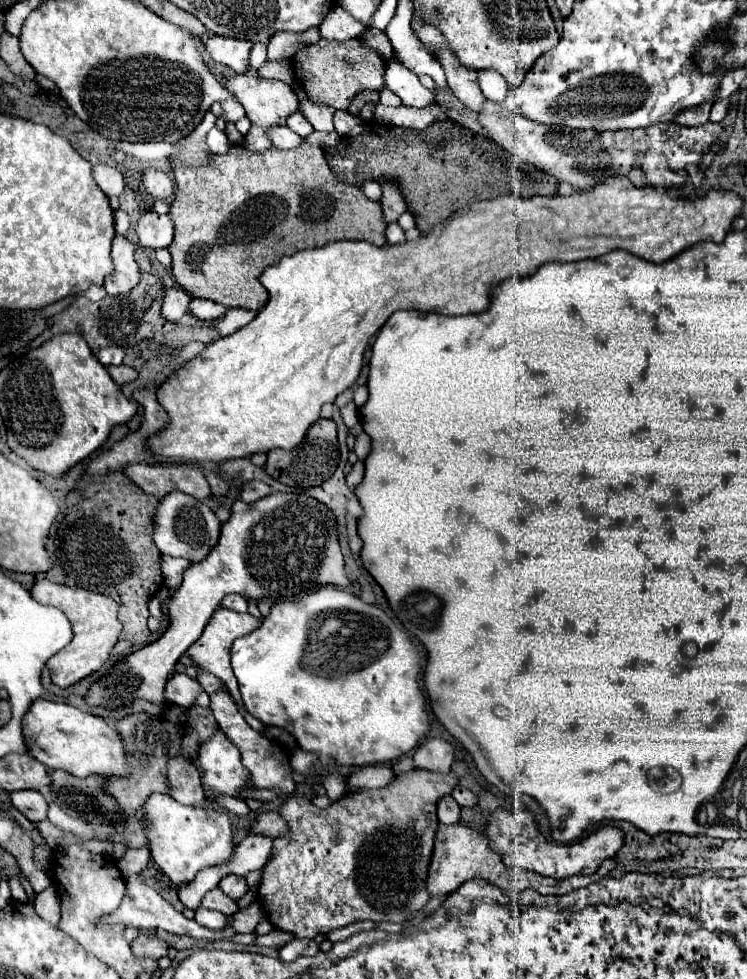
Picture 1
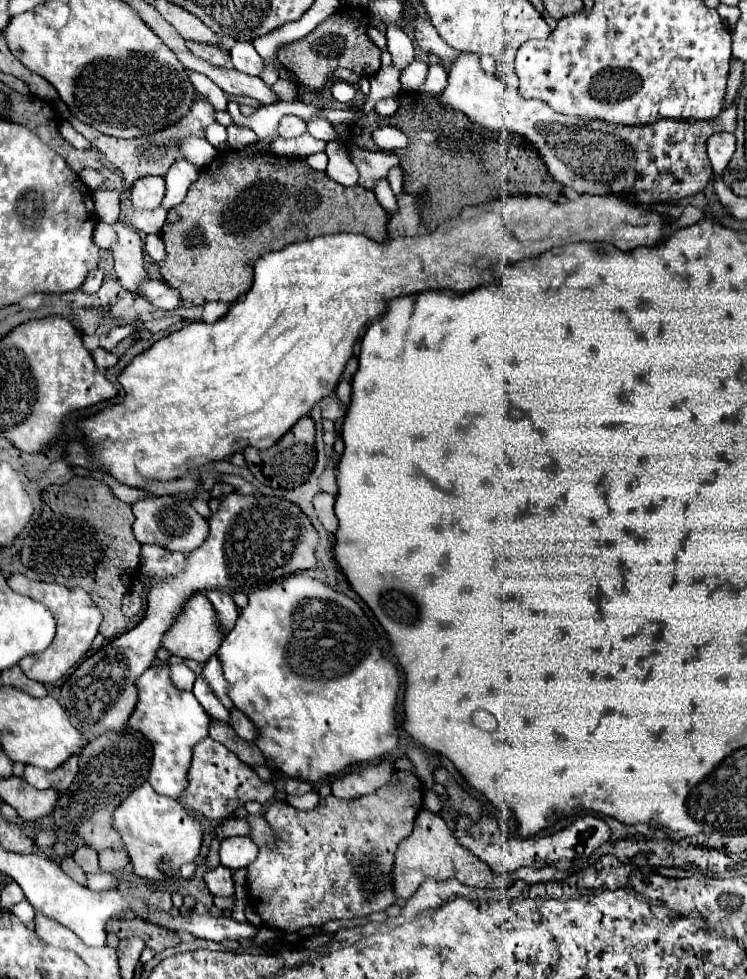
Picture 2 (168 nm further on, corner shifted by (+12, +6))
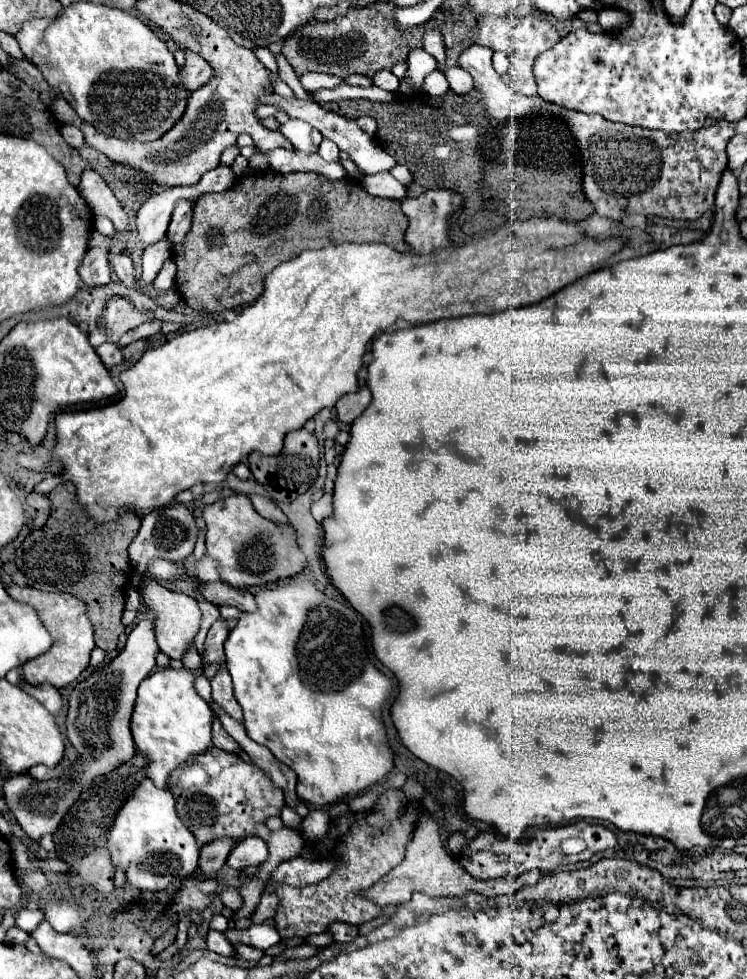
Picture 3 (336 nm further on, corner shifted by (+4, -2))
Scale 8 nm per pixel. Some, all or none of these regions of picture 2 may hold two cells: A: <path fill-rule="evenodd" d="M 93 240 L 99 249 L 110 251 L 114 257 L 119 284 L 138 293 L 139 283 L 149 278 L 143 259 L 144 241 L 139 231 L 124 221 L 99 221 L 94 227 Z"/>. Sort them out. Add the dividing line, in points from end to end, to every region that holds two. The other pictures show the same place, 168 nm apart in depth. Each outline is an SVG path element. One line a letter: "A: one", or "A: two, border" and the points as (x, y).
A: two, border (111, 223), (110, 227), (115, 236), (110, 246), (110, 251)

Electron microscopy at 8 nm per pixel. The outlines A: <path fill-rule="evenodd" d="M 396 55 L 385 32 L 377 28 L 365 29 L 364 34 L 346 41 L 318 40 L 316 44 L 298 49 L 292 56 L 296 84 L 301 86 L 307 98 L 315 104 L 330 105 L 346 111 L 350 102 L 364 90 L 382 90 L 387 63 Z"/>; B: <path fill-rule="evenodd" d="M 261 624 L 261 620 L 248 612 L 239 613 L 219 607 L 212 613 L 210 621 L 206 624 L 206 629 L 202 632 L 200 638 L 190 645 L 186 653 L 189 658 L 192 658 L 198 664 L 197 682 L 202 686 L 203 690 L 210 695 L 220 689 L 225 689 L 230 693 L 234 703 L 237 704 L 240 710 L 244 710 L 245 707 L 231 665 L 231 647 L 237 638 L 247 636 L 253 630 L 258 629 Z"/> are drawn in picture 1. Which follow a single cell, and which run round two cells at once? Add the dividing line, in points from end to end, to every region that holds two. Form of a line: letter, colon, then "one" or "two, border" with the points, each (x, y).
A: two, border (356, 39), (369, 47), (386, 63)
B: two, border (198, 667), (211, 671), (223, 682), (225, 688)

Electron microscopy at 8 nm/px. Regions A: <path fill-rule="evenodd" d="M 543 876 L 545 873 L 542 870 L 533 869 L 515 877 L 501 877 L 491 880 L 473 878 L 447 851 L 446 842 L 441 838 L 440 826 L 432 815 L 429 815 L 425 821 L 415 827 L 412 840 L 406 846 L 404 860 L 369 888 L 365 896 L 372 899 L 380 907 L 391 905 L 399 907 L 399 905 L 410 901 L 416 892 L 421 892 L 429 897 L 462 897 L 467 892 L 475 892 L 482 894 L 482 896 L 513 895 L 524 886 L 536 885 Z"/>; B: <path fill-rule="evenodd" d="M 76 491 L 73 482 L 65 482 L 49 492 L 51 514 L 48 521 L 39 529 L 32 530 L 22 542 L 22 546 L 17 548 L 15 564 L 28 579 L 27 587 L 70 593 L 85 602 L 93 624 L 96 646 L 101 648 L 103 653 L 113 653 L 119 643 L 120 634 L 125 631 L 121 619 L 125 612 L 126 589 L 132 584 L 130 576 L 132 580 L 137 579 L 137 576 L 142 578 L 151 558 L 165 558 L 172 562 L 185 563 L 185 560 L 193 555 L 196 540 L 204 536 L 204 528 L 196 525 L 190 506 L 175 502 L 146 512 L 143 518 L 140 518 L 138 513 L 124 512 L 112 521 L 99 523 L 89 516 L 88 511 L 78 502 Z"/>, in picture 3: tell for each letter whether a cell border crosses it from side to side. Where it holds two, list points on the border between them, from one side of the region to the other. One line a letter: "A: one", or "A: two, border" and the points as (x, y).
A: one
B: two, border (141, 518), (137, 533), (127, 549), (134, 577)

